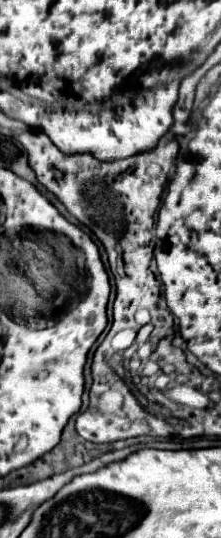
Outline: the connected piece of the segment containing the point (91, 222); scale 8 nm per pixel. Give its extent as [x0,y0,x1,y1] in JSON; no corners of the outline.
[17,130,177,352]

